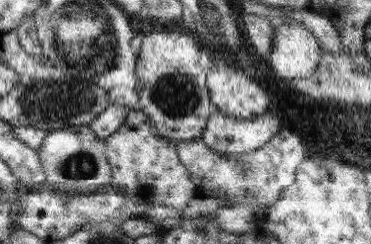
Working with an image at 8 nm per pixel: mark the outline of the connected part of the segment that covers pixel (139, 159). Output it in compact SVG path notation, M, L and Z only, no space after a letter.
M130 110L118 132L105 138L106 156L112 169L111 186L121 186L118 194L132 200L136 204L166 206L185 209L191 200L200 195L200 189L190 178L180 160L176 143L172 139L158 136L154 126L140 110Z

